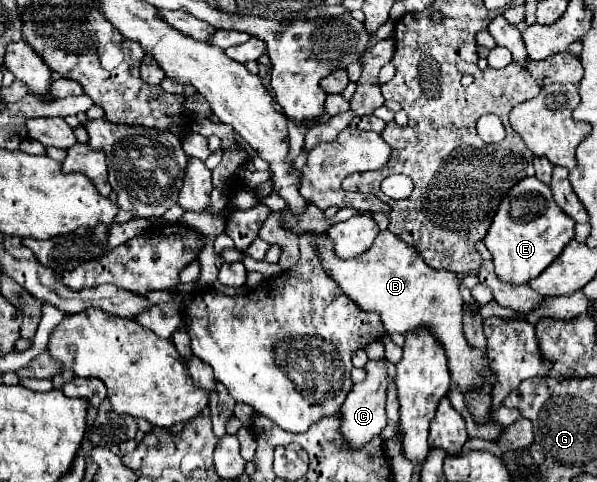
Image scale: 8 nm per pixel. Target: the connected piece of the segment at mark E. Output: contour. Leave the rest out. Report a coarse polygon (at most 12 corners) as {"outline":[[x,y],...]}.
{"outline":[[551,186],[505,194],[483,242],[497,276],[525,284],[575,238]]}

